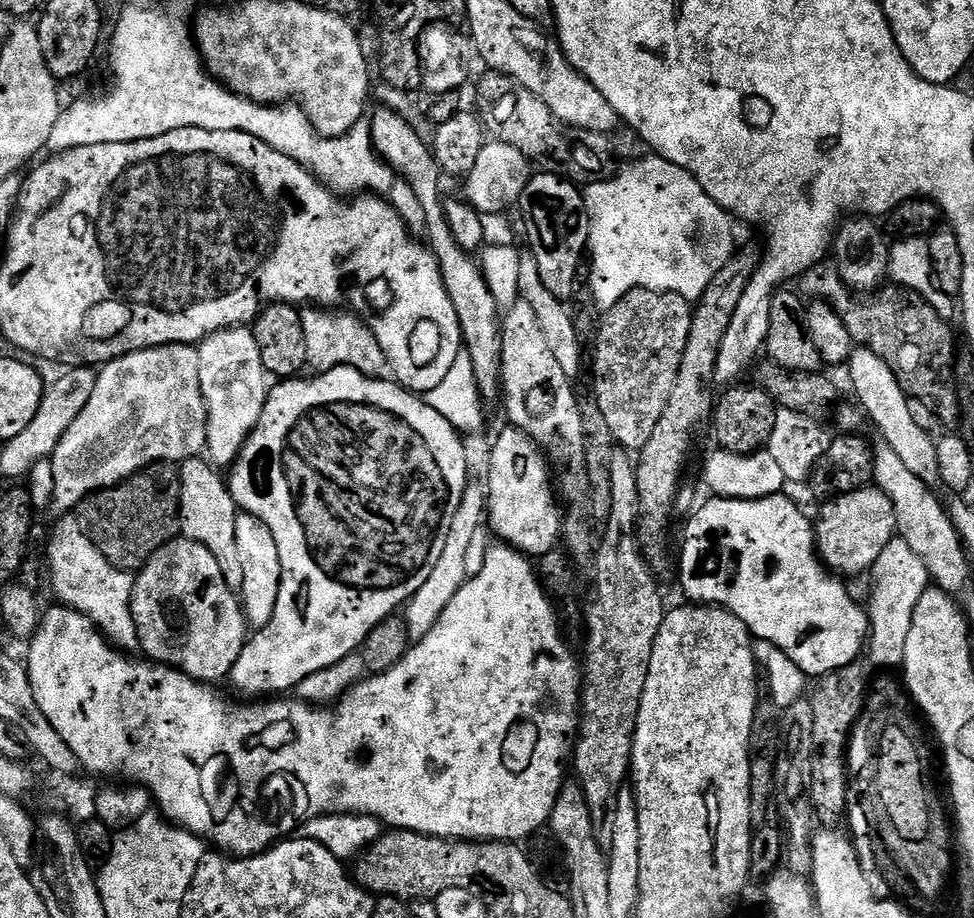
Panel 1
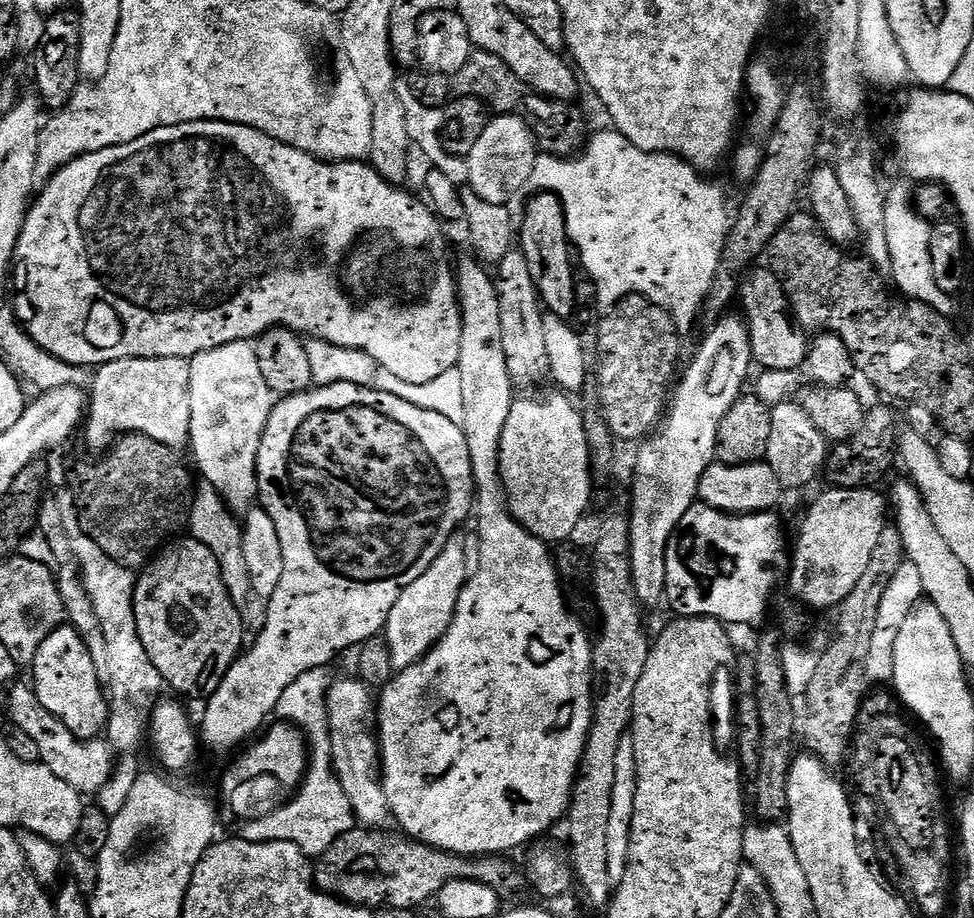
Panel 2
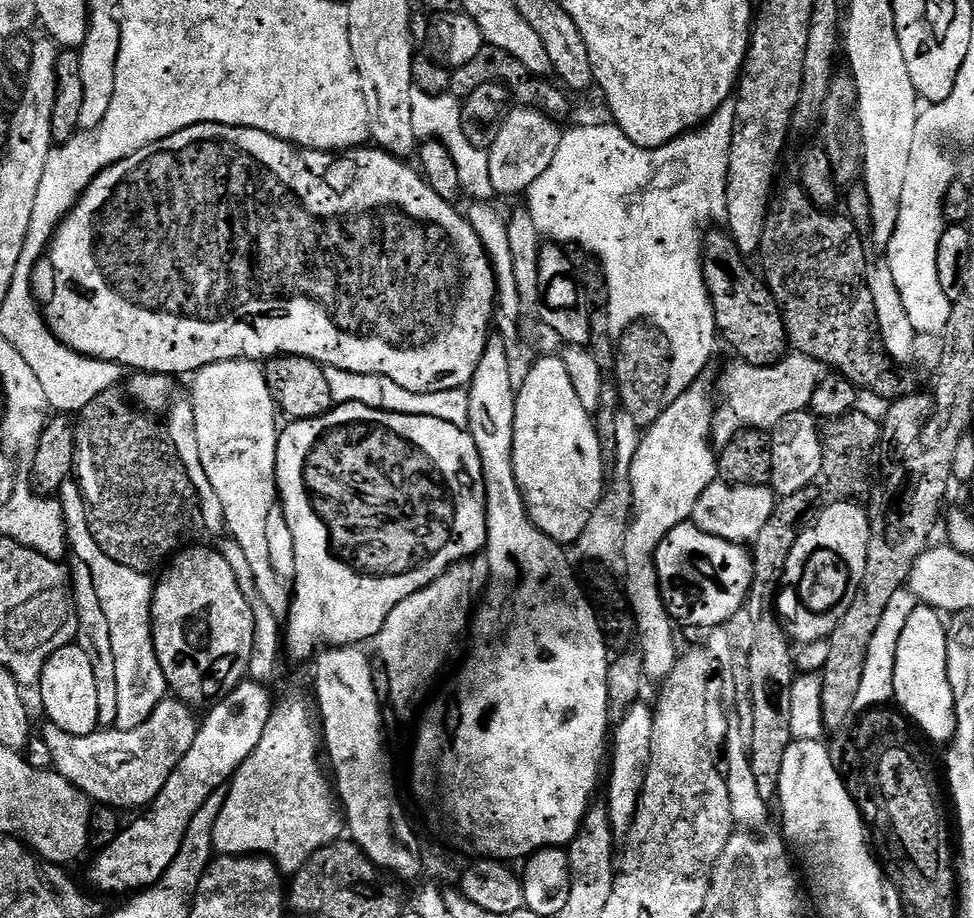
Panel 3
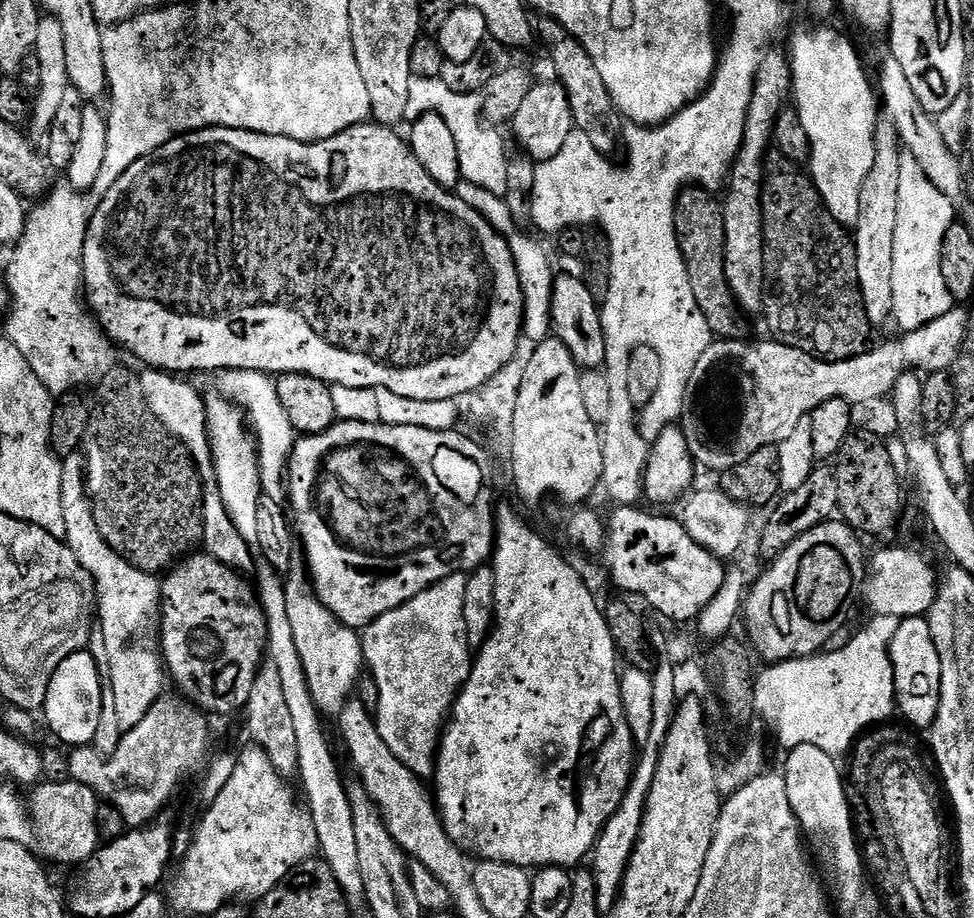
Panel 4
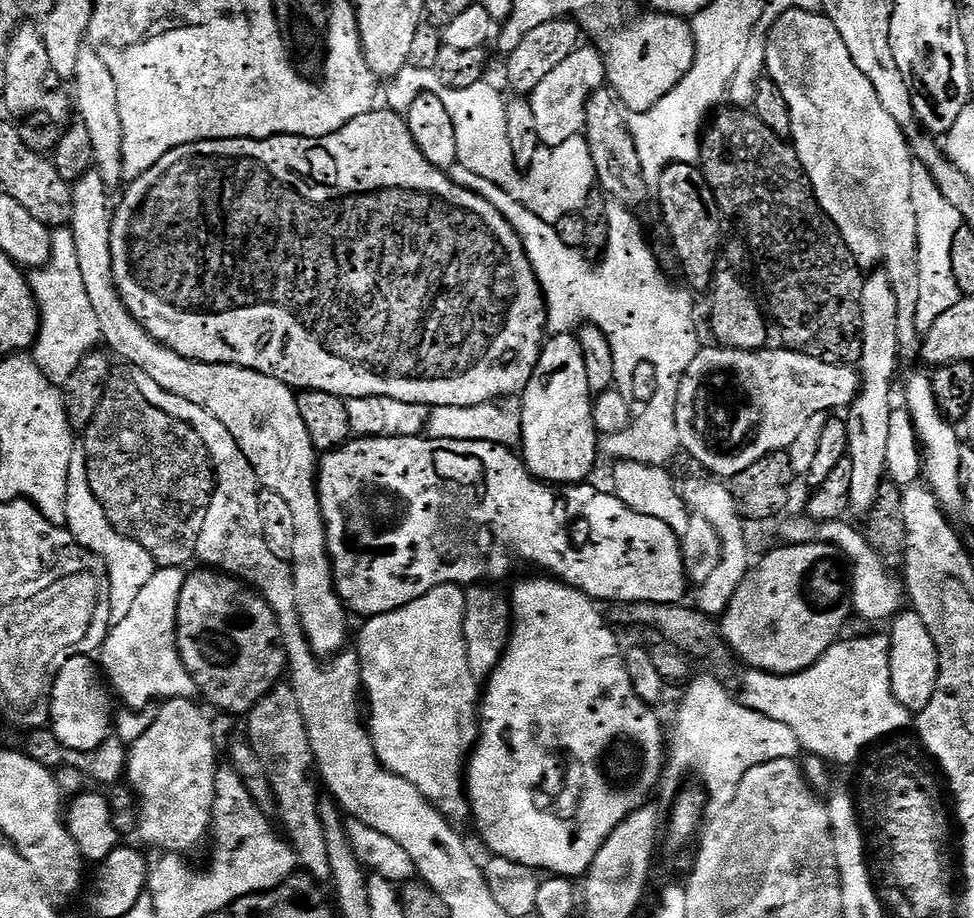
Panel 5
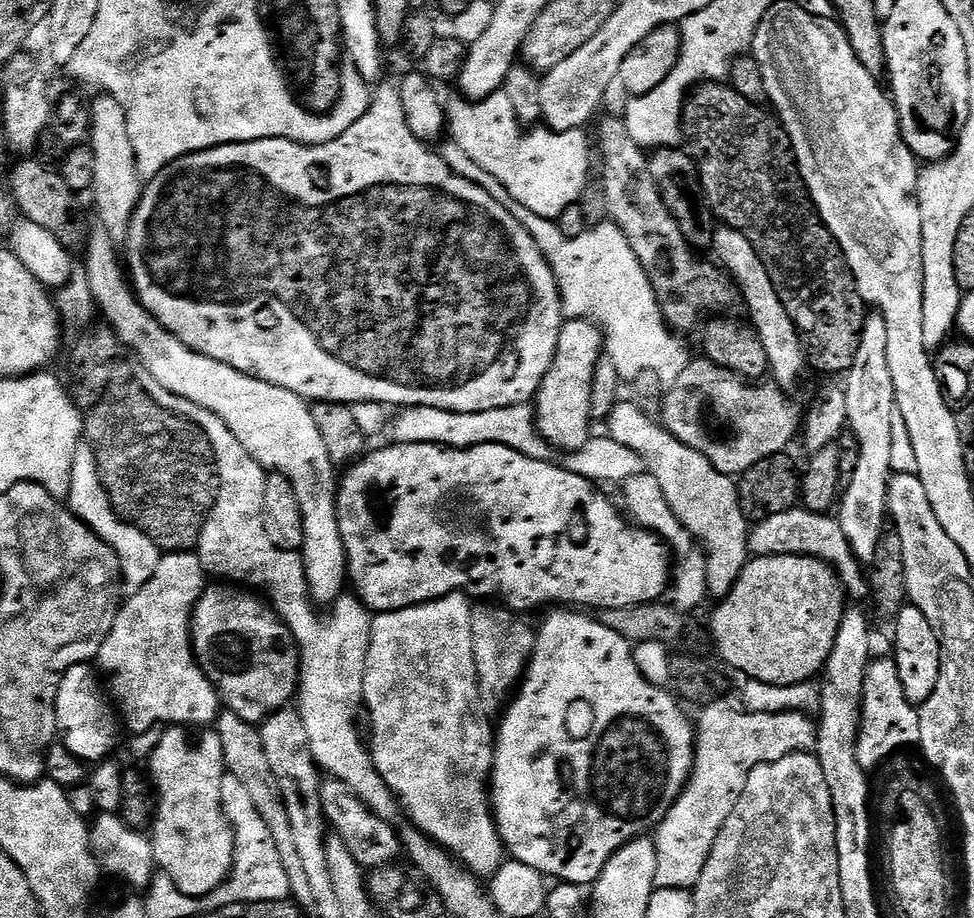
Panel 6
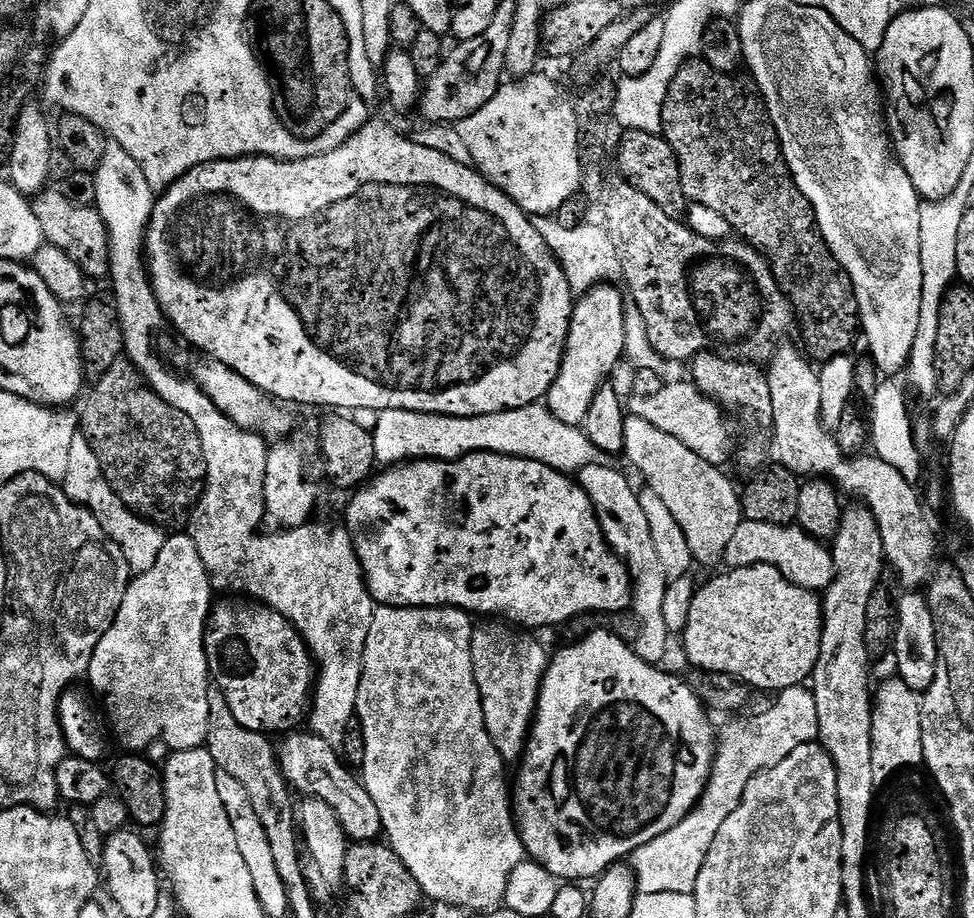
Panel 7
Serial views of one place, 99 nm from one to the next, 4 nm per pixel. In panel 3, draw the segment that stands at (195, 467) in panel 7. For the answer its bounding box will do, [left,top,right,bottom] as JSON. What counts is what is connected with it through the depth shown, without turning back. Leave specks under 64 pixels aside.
[74,387,202,574]

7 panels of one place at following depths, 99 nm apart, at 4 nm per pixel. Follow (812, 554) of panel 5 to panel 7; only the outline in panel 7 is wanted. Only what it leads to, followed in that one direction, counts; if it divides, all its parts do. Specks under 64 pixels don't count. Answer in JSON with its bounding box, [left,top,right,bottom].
[682,564,824,694]

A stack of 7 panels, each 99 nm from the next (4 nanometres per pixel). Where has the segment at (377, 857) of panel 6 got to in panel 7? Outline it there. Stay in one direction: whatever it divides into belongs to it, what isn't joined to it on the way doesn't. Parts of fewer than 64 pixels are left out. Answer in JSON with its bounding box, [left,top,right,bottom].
[279,730,384,842]

